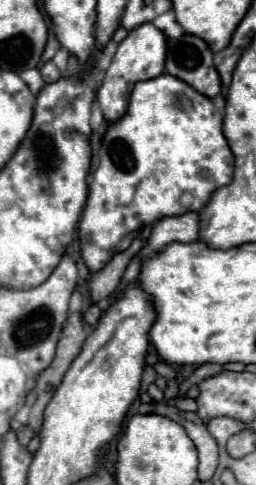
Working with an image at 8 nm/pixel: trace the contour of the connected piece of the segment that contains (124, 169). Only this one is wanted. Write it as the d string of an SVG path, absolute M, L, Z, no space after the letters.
M160 74L134 86L126 114L108 126L98 156L100 166L94 172L78 224L82 256L92 272L100 270L114 254L124 252L142 226L166 216L200 212L208 204L212 192L232 180L232 152L222 134L222 112L210 98L204 98L200 92L192 90L192 86L170 74Z

